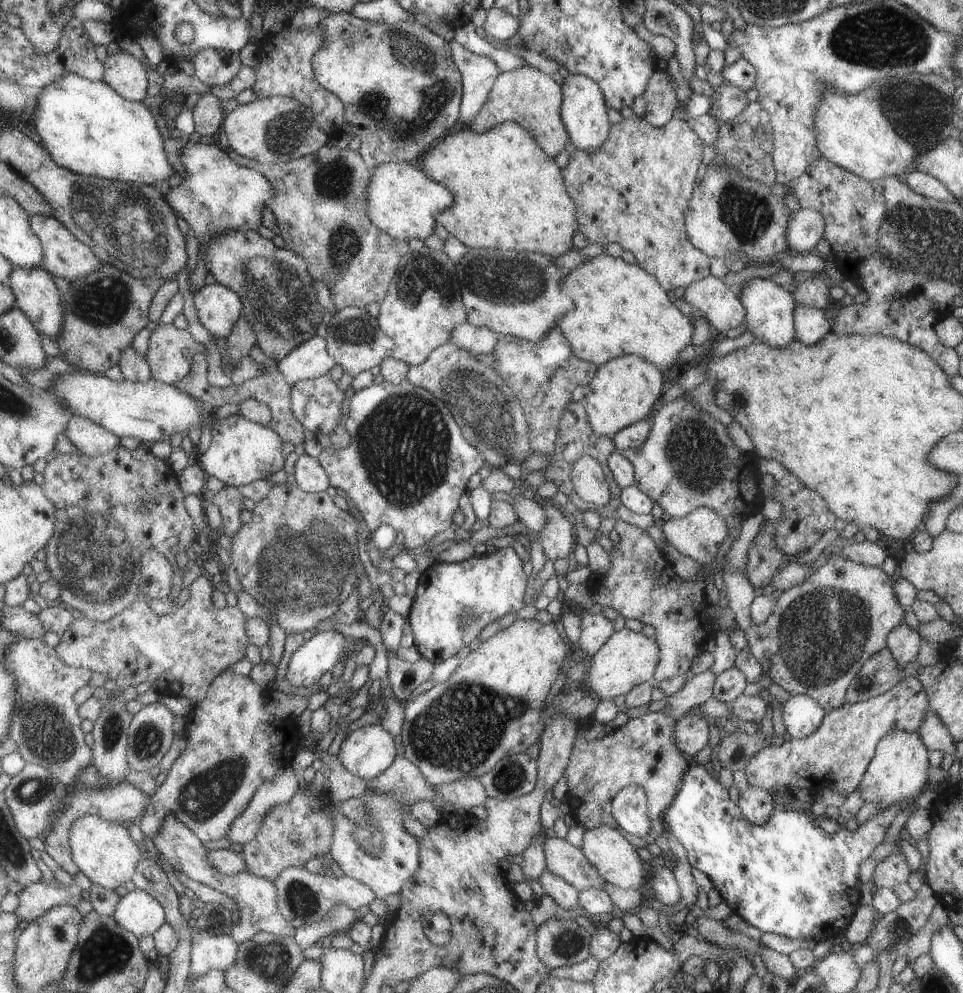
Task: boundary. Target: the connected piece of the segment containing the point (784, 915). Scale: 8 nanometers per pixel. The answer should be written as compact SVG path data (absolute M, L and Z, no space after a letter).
M696 763L691 765L691 768L686 772L681 787L679 787L678 794L674 796L673 802L670 806L666 808L665 812L662 814L662 821L664 824L665 835L668 840L673 837L679 844L685 849L686 857L691 868L697 868L699 872L703 872L707 878L712 882L713 888L717 889L717 892L725 899L726 905L735 913L739 918L742 918L760 930L761 933L775 933L776 935L783 935L790 939L797 939L800 941L806 941L811 939L812 941L825 941L830 940L833 937L839 936L840 933L843 933L845 928L847 928L850 918L853 916L853 910L855 910L855 902L859 903L859 888L861 888L861 882L859 882L859 864L869 858L869 854L873 852L873 848L883 840L883 834L887 830L891 821L901 810L907 810L912 804L915 804L915 801L919 799L919 796L925 795L925 790L930 787L928 782L925 787L922 788L922 791L919 791L919 795L915 795L910 799L900 800L898 803L895 803L894 806L887 807L878 813L875 812L874 815L871 815L869 818L864 820L855 830L849 831L846 828L841 827L836 833L826 833L817 826L816 822L811 820L811 816L807 814L807 810L799 808L797 803L787 806L781 806L775 804L769 813L769 818L767 822L762 825L754 825L750 822L747 822L742 817L740 813L740 808L738 804L729 798L727 795L728 790L713 776L713 772L710 770L709 766L706 764Z

